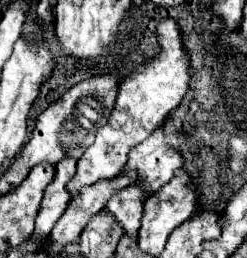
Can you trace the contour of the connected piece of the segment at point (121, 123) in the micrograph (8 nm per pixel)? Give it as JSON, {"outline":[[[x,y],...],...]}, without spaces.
{"outline":[[[164,20],[158,26],[158,34],[160,34],[160,46],[164,48],[164,52],[144,62],[140,68],[136,68],[132,76],[128,76],[120,84],[120,92],[118,92],[112,116],[108,118],[108,124],[98,130],[94,144],[78,160],[76,174],[66,186],[70,196],[76,196],[84,186],[118,176],[126,164],[128,152],[136,144],[146,140],[146,136],[150,136],[172,114],[172,110],[180,104],[182,96],[186,94],[188,90],[188,60],[186,58],[188,56],[182,50],[180,30],[176,22]]]}

